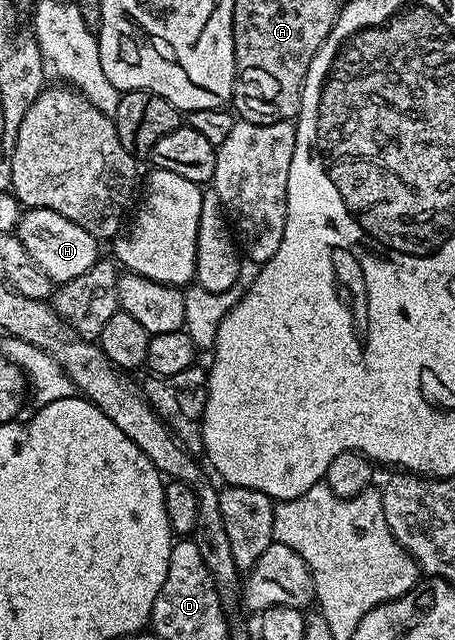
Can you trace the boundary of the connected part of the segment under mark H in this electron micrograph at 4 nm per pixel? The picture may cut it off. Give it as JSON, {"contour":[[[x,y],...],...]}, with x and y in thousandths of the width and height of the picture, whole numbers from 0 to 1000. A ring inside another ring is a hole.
{"contour":[[[57,327],[46,342],[40,344],[35,369],[53,383],[53,392],[70,398],[70,408],[97,430],[105,430],[110,439],[134,442],[167,436],[167,430],[185,430],[220,406],[215,395],[218,372],[193,367],[185,355],[158,348],[158,342],[141,342],[123,330],[103,327]]]}

